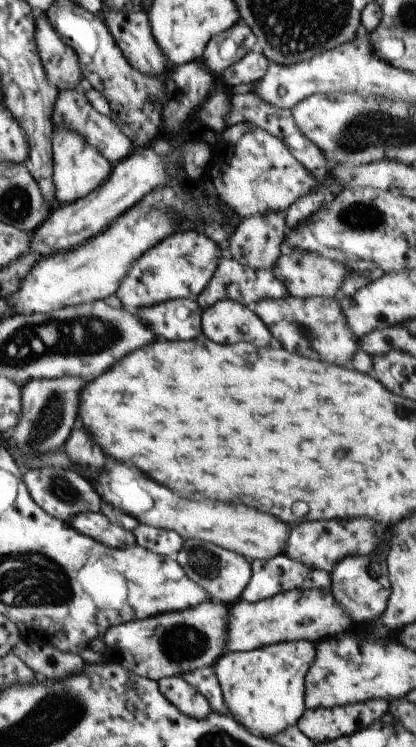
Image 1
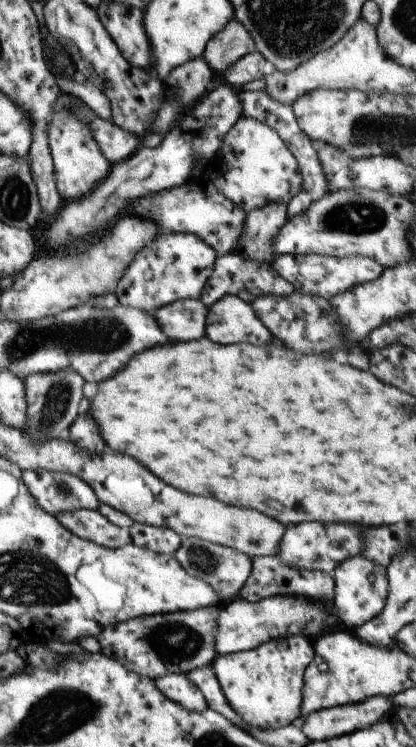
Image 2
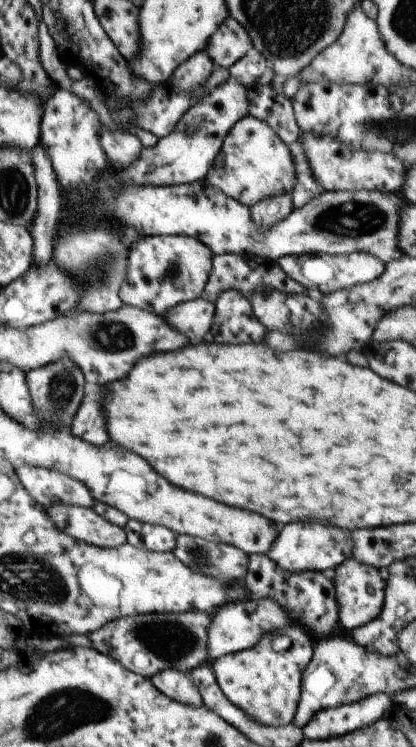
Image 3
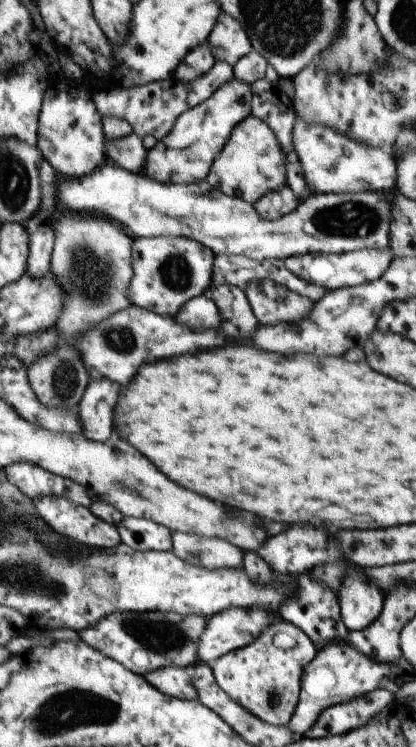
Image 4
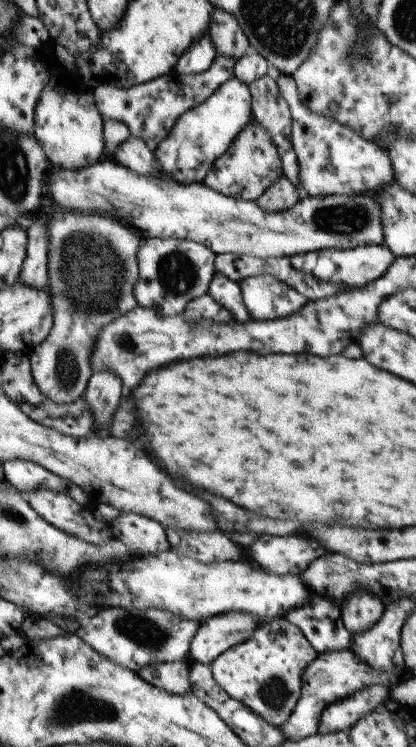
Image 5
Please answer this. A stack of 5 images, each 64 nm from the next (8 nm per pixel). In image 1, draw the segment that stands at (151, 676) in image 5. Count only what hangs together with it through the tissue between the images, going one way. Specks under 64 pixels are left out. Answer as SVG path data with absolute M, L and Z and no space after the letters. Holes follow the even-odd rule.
M171 676L164 677L158 681L160 692L174 705L178 710L189 716L202 720L208 718L213 712L210 703L205 696L198 693L182 677Z

